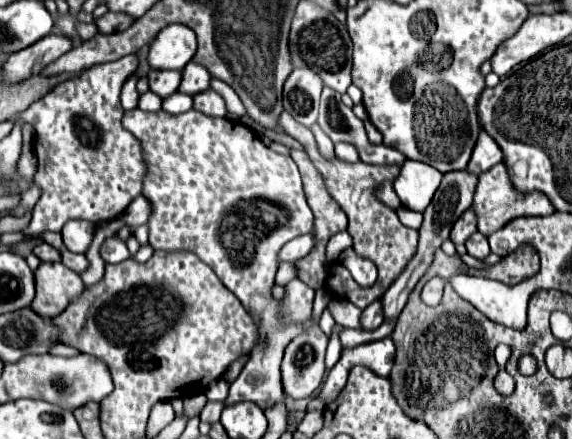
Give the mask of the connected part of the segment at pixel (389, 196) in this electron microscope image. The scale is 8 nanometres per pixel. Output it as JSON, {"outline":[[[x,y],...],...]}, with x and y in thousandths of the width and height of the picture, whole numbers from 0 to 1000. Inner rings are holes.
{"outline":[[[677,412],[677,417],[670,417],[663,431],[659,431],[663,440],[659,440],[659,449],[670,458],[670,462],[677,462],[680,472],[687,472],[687,476],[698,476],[701,472],[701,462],[698,462],[698,449],[691,444],[691,435],[687,435],[687,421]]]}

